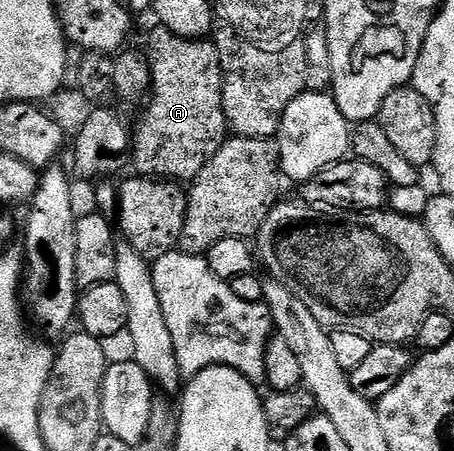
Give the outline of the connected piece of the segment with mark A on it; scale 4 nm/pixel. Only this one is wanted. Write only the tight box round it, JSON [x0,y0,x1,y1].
[130,26,226,182]

